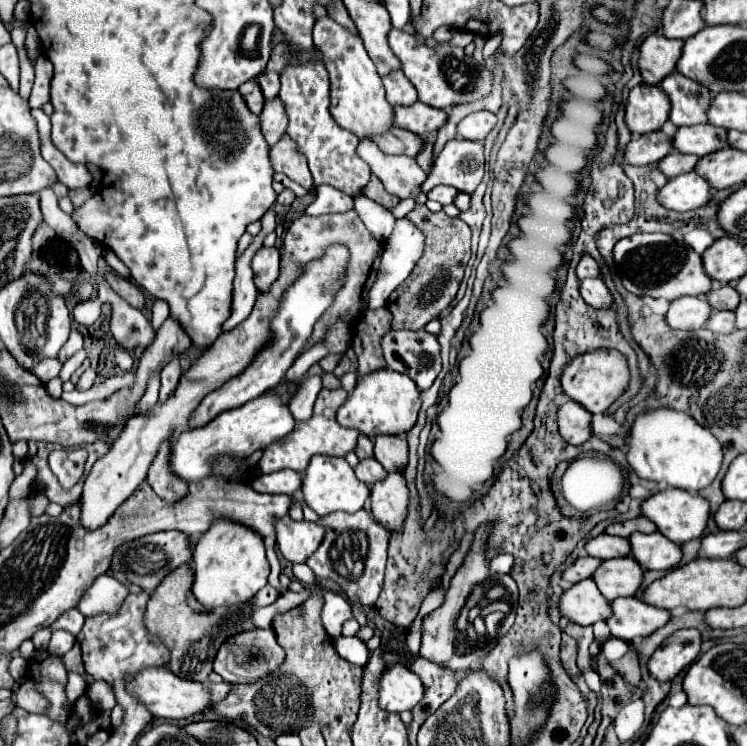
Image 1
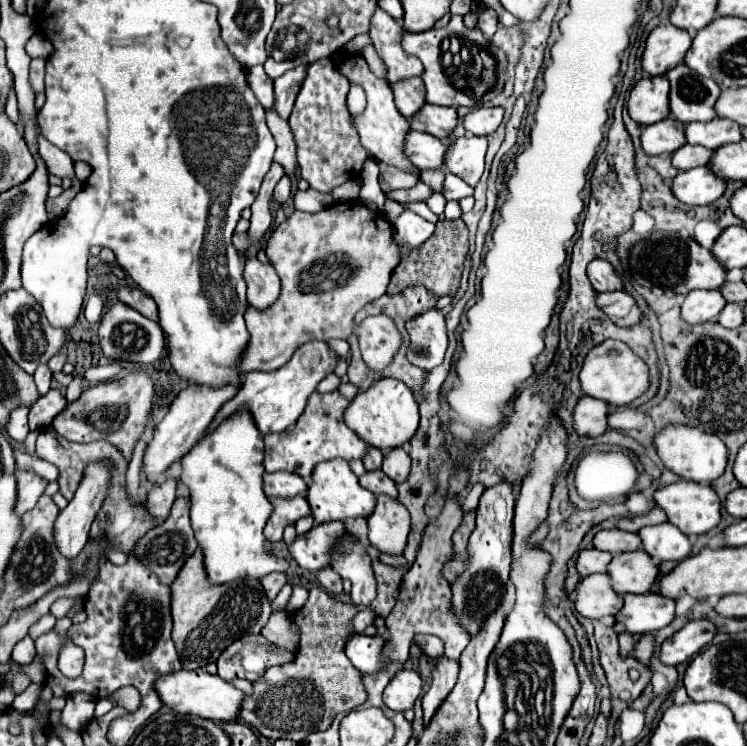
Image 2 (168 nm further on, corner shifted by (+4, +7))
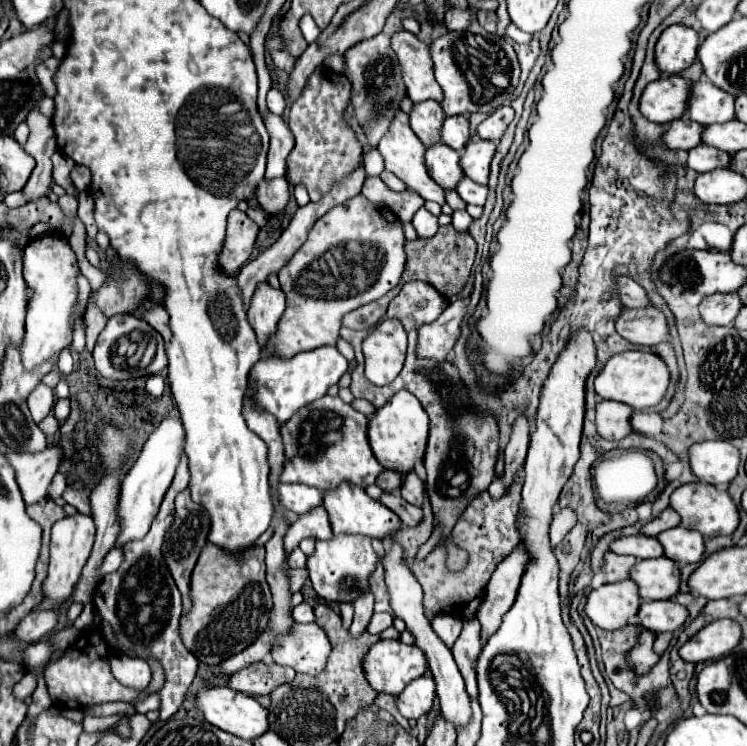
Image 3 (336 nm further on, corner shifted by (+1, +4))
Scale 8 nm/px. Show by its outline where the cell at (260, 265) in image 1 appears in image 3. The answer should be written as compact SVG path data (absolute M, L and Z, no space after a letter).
M262 283L258 291L254 291L254 299L250 301L248 321L256 331L260 345L266 345L266 339L276 331L276 323L284 313L284 293L282 289L274 289L270 283Z

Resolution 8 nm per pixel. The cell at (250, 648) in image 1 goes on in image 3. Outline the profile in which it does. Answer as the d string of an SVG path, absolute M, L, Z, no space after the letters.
M258 661L230 675L228 687L246 695L268 695L274 687L282 683L290 683L294 675L296 671L292 667L282 667L278 663L268 665L268 663Z

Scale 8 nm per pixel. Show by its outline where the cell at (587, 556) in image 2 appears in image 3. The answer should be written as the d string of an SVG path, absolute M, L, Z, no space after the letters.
M606 553L604 561L602 561L602 571L606 575L606 581L616 583L616 581L622 581L622 579L628 579L628 571L636 561L638 561L636 557Z

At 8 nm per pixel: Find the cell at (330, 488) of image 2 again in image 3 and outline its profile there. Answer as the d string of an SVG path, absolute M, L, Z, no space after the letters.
M340 483L338 487L334 487L334 491L324 491L322 505L328 511L328 519L334 533L362 533L368 537L382 539L400 529L400 519L388 507L362 491L362 487L354 487L354 483Z

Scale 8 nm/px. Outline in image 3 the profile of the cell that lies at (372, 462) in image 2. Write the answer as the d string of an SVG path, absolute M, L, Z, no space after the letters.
M382 471L382 475L378 475L376 479L376 485L382 489L382 491L396 491L400 487L400 481L402 481L402 475L398 475L398 471Z

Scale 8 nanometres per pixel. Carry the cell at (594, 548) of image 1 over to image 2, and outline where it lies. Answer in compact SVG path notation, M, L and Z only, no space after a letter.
M601 530L601 532L597 532L597 536L593 538L593 546L597 550L605 550L611 554L633 552L633 550L643 548L641 538L637 534L623 532L623 530Z

